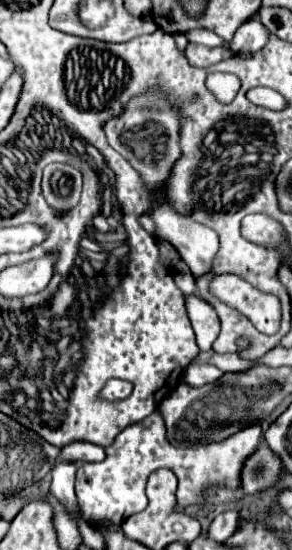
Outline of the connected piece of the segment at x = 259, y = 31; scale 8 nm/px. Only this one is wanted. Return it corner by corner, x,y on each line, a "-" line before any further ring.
255,18
255,20
245,22
237,30
237,34
235,34
233,42
229,44
229,48
231,48
233,54
245,54
245,52
251,54
251,52
261,50
267,42
269,42
269,30

